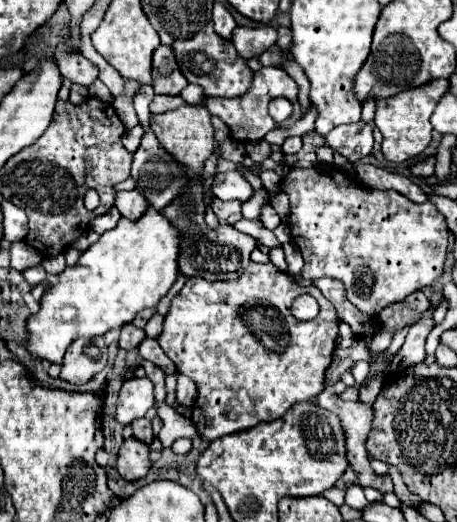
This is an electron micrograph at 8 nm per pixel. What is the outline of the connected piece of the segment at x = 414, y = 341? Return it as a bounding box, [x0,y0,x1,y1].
[390,317,434,375]

